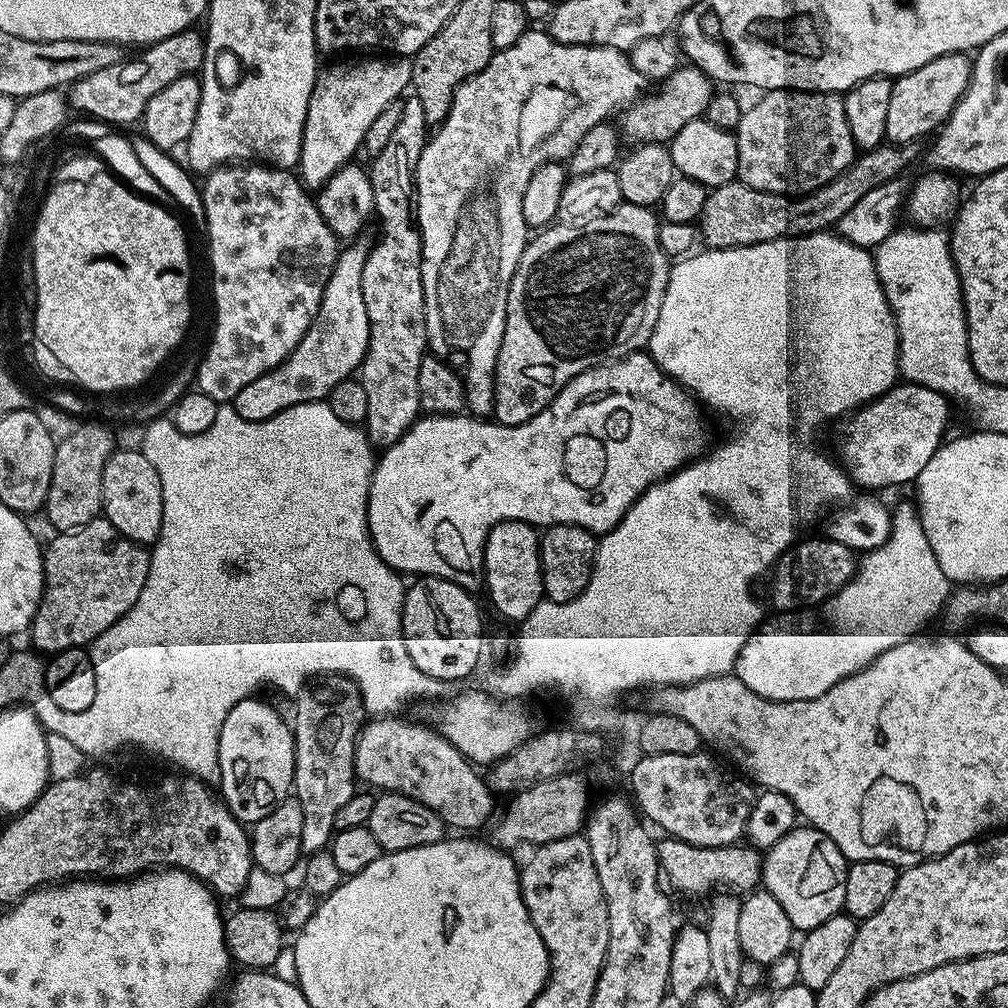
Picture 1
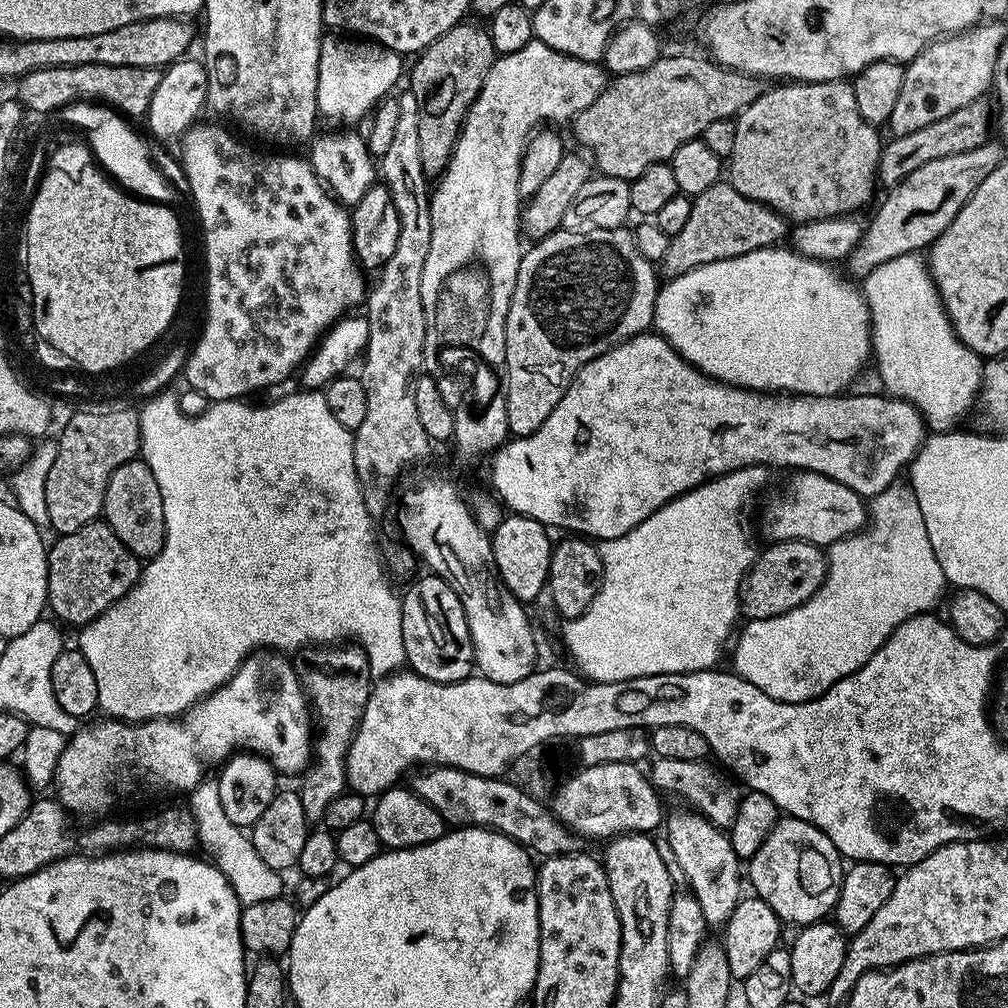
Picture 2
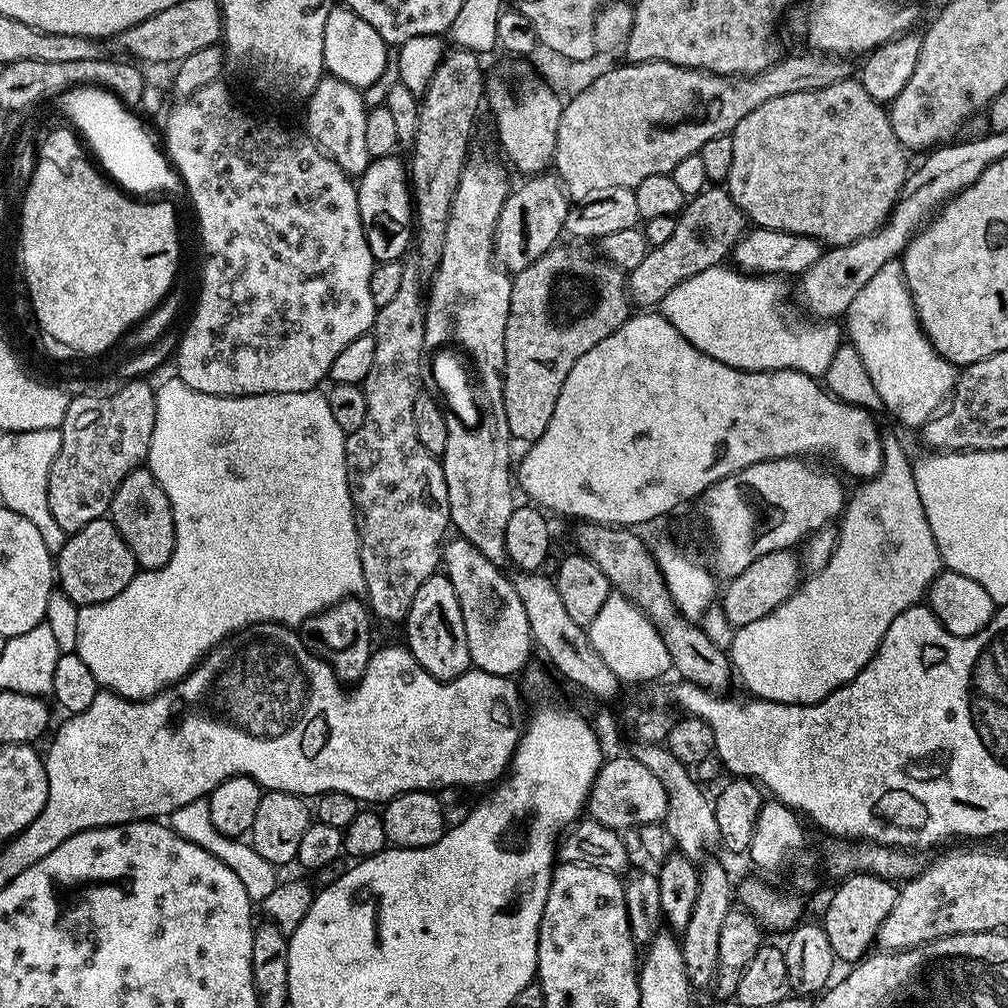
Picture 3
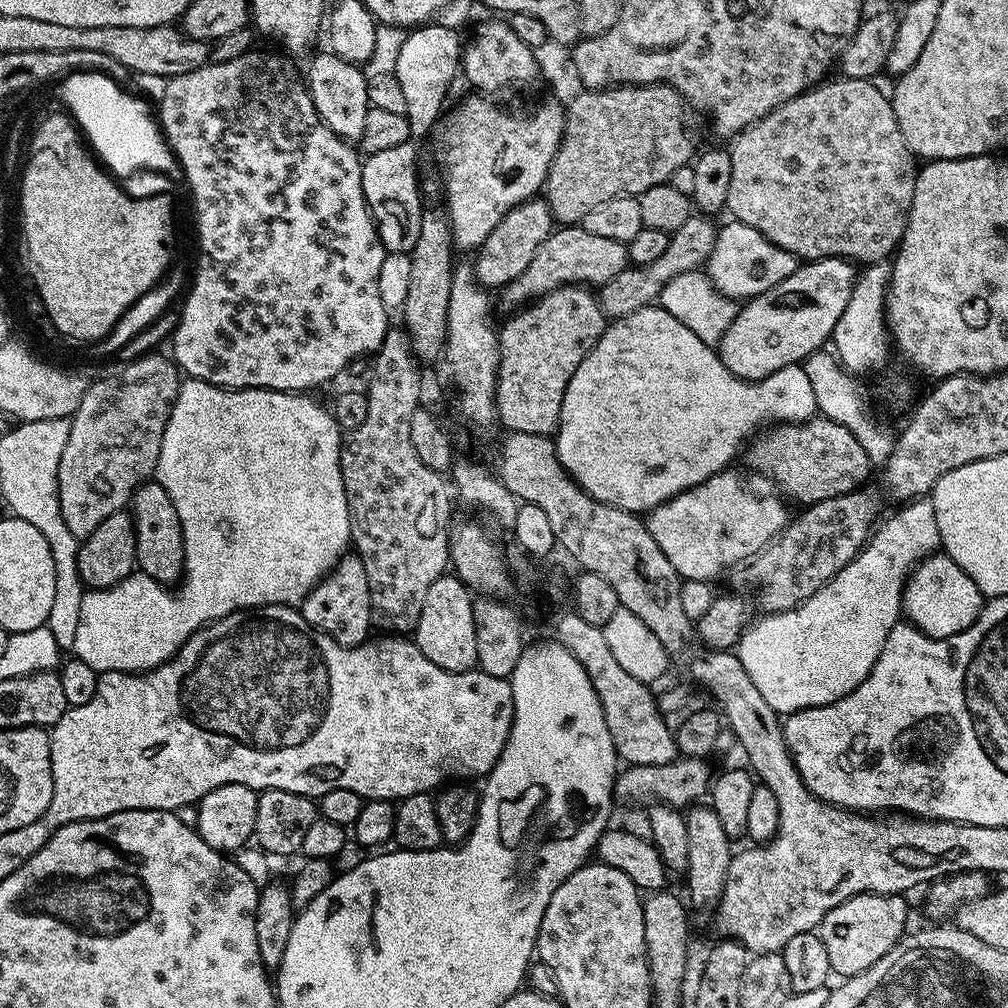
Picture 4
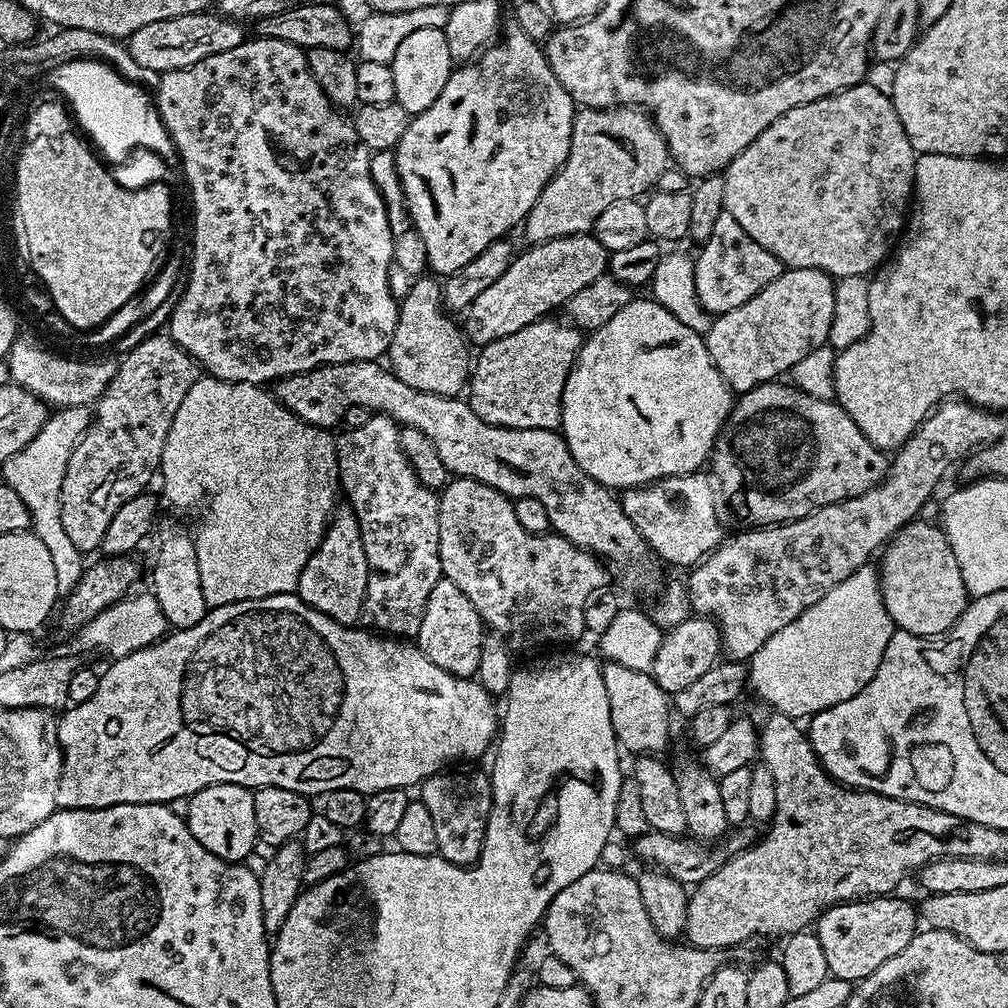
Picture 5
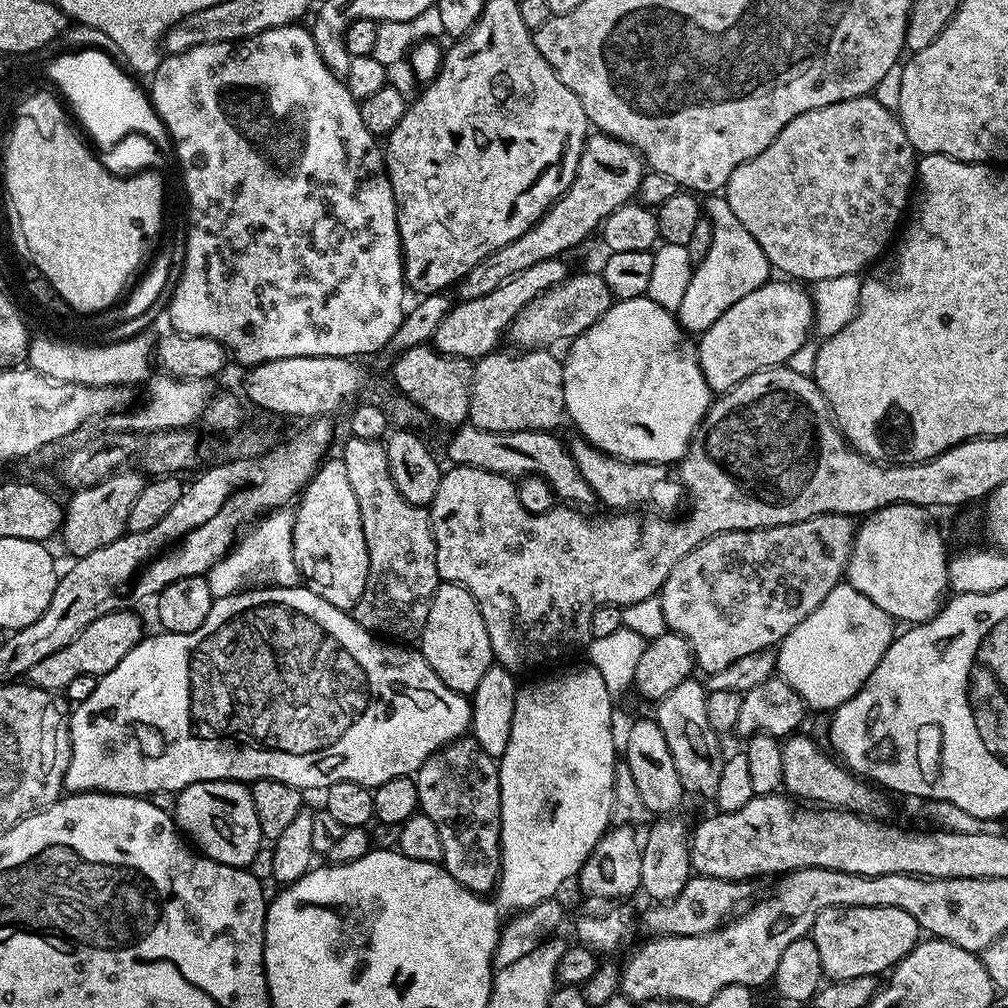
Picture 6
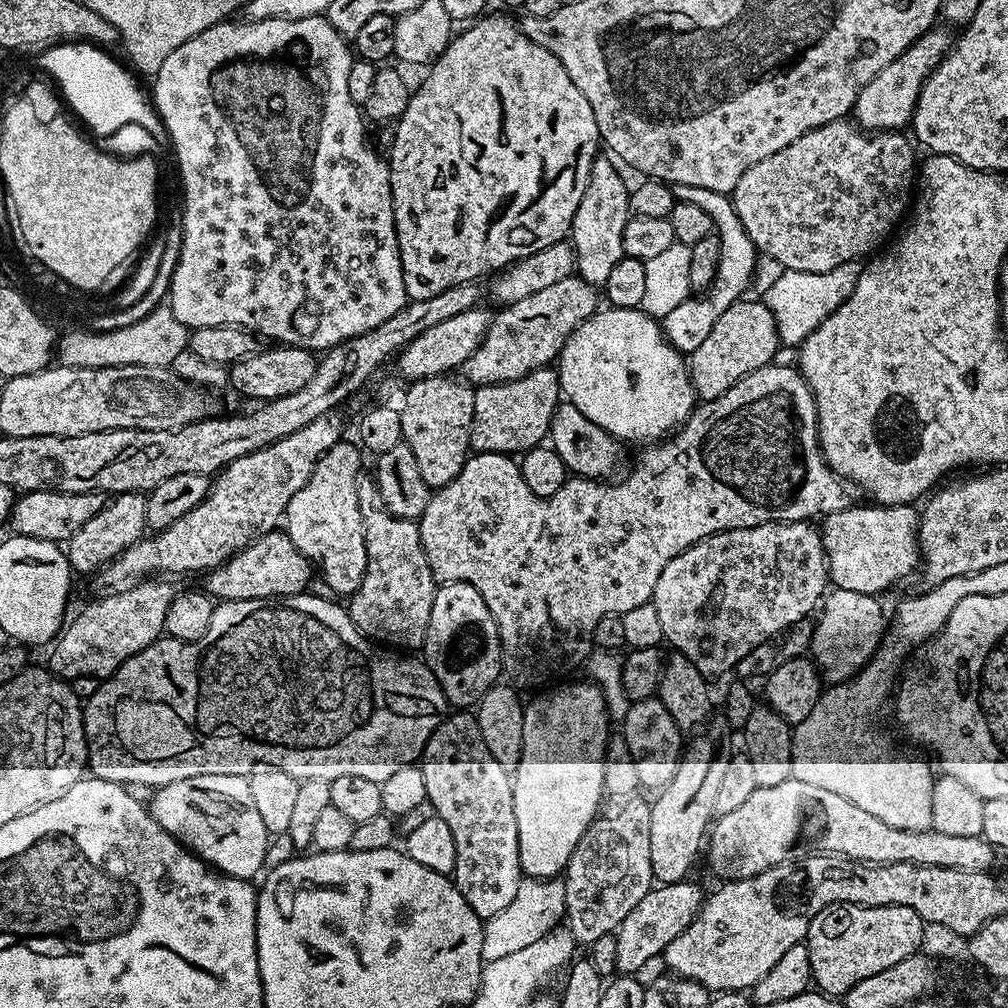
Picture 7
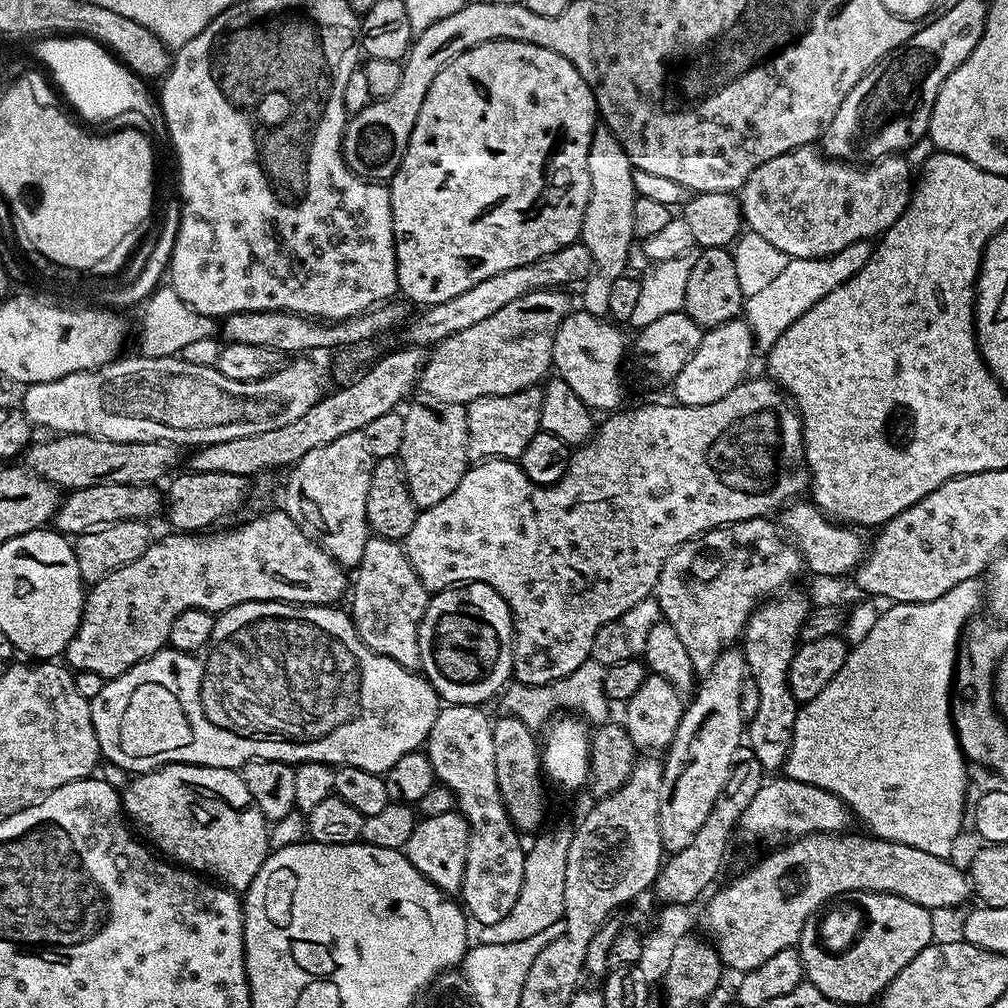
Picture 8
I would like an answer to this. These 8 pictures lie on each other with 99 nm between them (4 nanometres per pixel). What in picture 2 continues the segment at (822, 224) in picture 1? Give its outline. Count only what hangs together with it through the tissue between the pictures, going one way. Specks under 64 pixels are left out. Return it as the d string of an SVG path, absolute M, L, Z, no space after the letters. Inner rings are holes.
M981 98L966 106L958 106L954 114L946 114L946 118L938 118L938 122L930 122L930 126L922 126L922 130L914 130L914 134L892 136L880 149L880 170L878 180L885 189L893 188L898 182L910 178L914 170L926 166L926 162L934 162L934 158L946 158L950 154L966 154L978 146L989 143L988 131L994 128L994 108L987 99ZM721 182L710 186L710 190L702 190L702 194L692 197L690 219L686 221L683 230L678 230L668 241L668 249L662 261L662 272L671 278L686 274L691 268L697 268L710 262L722 262L726 258L738 258L742 254L750 254L754 250L771 248L779 245L780 240L789 235L790 224L783 214L776 212L770 206L758 202L754 198L746 198L746 194L738 194L731 182Z

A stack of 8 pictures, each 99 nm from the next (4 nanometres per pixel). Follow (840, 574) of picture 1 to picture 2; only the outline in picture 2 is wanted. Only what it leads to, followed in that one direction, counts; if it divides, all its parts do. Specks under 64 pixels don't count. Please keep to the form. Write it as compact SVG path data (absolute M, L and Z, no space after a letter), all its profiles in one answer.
M778 540L767 546L769 548L765 552L761 551L757 555L744 577L743 584L738 589L740 606L748 620L774 618L802 606L802 602L806 602L820 589L828 573L828 557L821 545L811 544L805 540Z

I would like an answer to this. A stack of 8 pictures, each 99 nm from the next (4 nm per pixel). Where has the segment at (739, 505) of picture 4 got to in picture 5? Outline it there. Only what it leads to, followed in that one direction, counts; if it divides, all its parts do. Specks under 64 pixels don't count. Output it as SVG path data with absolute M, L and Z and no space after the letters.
M707 471L667 476L653 484L626 488L619 493L618 499L622 510L626 510L626 518L634 522L634 530L638 530L653 553L668 564L691 569L725 539L726 532L720 529L720 516L716 513L718 489Z

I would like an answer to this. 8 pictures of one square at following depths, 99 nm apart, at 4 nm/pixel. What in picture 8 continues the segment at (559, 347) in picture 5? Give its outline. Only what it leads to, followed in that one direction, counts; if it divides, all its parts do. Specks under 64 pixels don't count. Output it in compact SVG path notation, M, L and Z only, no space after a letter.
M533 386L514 394L474 398L474 402L467 404L469 461L519 461L522 450L526 450L530 443L530 438L534 438L534 434L540 431L543 393L543 387Z

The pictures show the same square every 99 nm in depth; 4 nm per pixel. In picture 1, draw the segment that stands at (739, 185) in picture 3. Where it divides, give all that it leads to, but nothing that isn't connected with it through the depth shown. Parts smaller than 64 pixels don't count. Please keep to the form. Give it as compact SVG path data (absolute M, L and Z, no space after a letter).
M768 90L757 104L745 107L740 125L736 127L738 142L738 170L742 183L754 190L803 194L826 186L826 182L842 174L856 161L858 149L846 122L843 95L834 92L798 92L795 90Z

